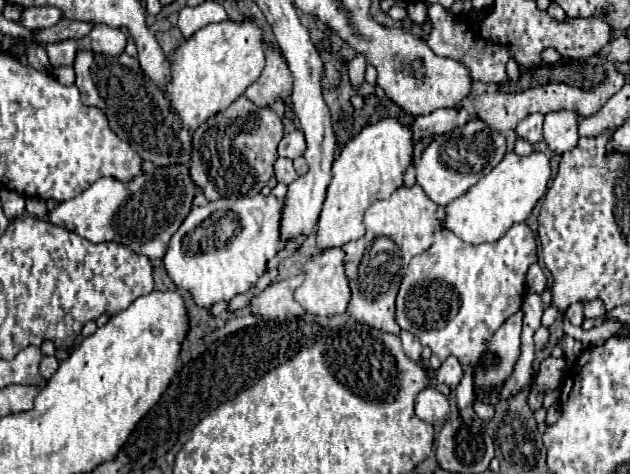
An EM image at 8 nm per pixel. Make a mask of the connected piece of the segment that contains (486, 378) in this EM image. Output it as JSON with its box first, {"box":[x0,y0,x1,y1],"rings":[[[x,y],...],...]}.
{"box":[476,310,522,390],"rings":[[[522,310],[512,314],[492,336],[492,344],[488,346],[490,352],[498,354],[498,362],[490,370],[476,372],[476,386],[484,386],[490,390],[492,384],[500,384],[512,372],[518,356],[520,356],[520,332],[522,332]]]}

